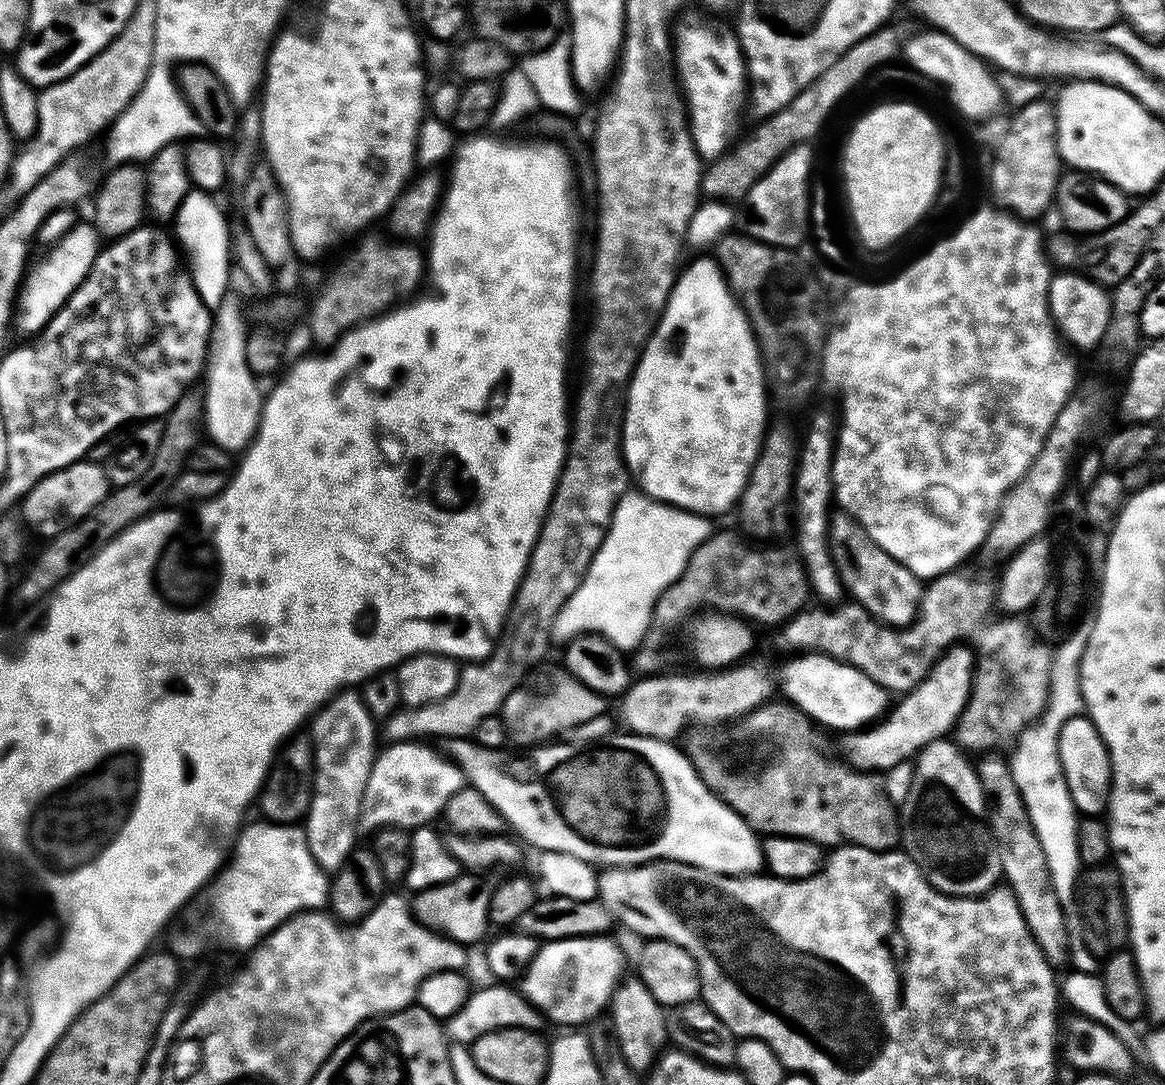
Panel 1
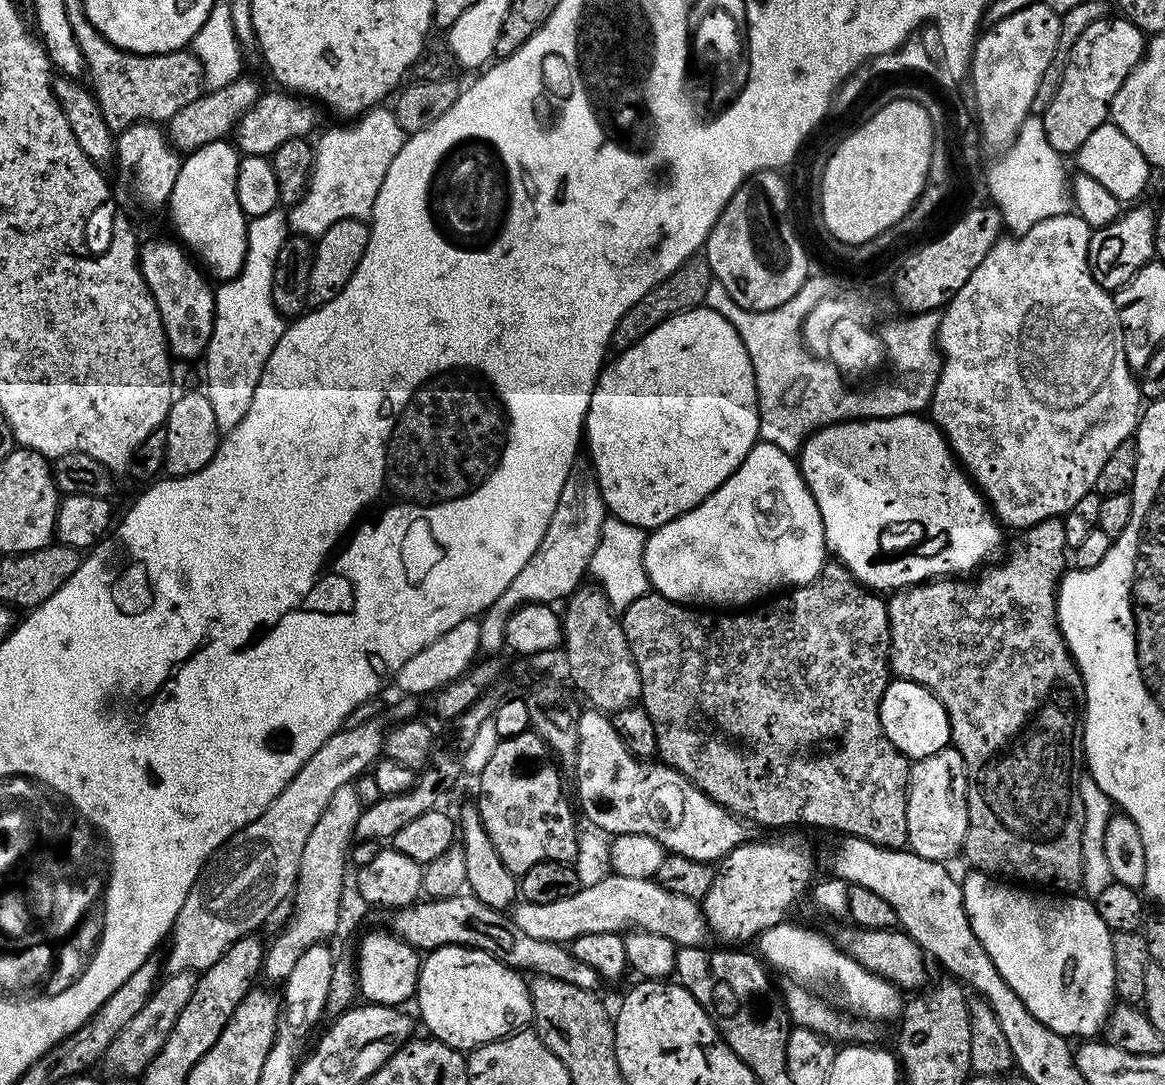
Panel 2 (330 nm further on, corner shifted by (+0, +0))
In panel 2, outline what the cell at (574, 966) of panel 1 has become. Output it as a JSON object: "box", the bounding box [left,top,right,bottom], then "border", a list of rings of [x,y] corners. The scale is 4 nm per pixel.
{"box":[414,944,532,1050],"border":[[[447,944],[431,949],[423,957],[420,977],[416,983],[414,1004],[420,1007],[420,1016],[435,1039],[457,1050],[481,1048],[525,1027],[532,1020],[532,993],[525,977],[515,968],[496,960],[481,948],[467,948],[465,944]]]}

